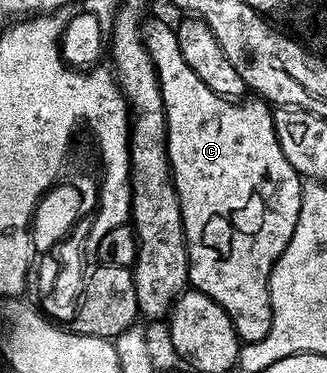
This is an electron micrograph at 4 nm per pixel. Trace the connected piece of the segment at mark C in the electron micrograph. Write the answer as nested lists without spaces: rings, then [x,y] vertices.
[[[147,19],[142,28],[143,42],[146,47],[148,47],[148,53],[150,54],[154,66],[156,67],[156,77],[160,80],[160,89],[162,90],[162,102],[164,103],[164,120],[168,124],[168,165],[172,168],[172,184],[176,188],[176,193],[180,199],[180,209],[182,210],[182,218],[184,219],[184,237],[188,243],[188,282],[189,285],[195,291],[206,294],[210,298],[214,298],[214,302],[218,302],[218,306],[222,306],[222,310],[226,310],[226,314],[232,316],[232,321],[236,327],[236,335],[240,337],[241,341],[245,345],[257,344],[259,340],[264,340],[266,334],[270,334],[270,322],[272,321],[272,307],[270,306],[270,290],[268,289],[268,283],[270,282],[270,274],[274,270],[274,266],[278,262],[280,255],[286,250],[286,246],[290,242],[290,238],[294,234],[294,226],[298,226],[298,210],[300,209],[300,190],[302,187],[302,177],[296,172],[294,166],[286,160],[286,156],[282,152],[282,146],[279,145],[278,134],[275,133],[274,122],[272,121],[273,109],[270,107],[267,100],[261,100],[259,98],[249,98],[241,99],[237,102],[235,99],[219,96],[214,94],[214,90],[210,90],[210,86],[206,86],[206,82],[202,82],[202,78],[198,78],[198,74],[194,74],[194,70],[190,70],[190,66],[186,66],[186,58],[182,58],[182,50],[178,46],[176,41],[176,29],[170,23],[167,24],[164,20],[151,20]]]

